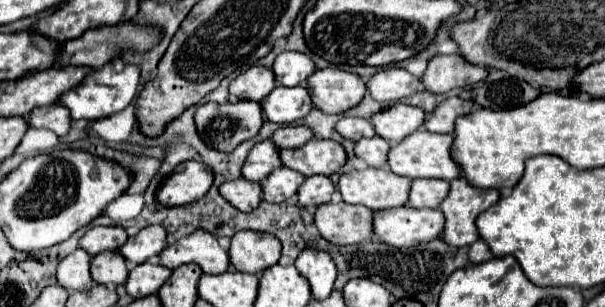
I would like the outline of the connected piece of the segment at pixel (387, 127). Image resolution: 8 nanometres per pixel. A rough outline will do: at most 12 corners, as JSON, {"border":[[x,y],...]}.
{"border":[[396,103],[370,123],[390,143],[398,143],[428,117],[420,107]]}

